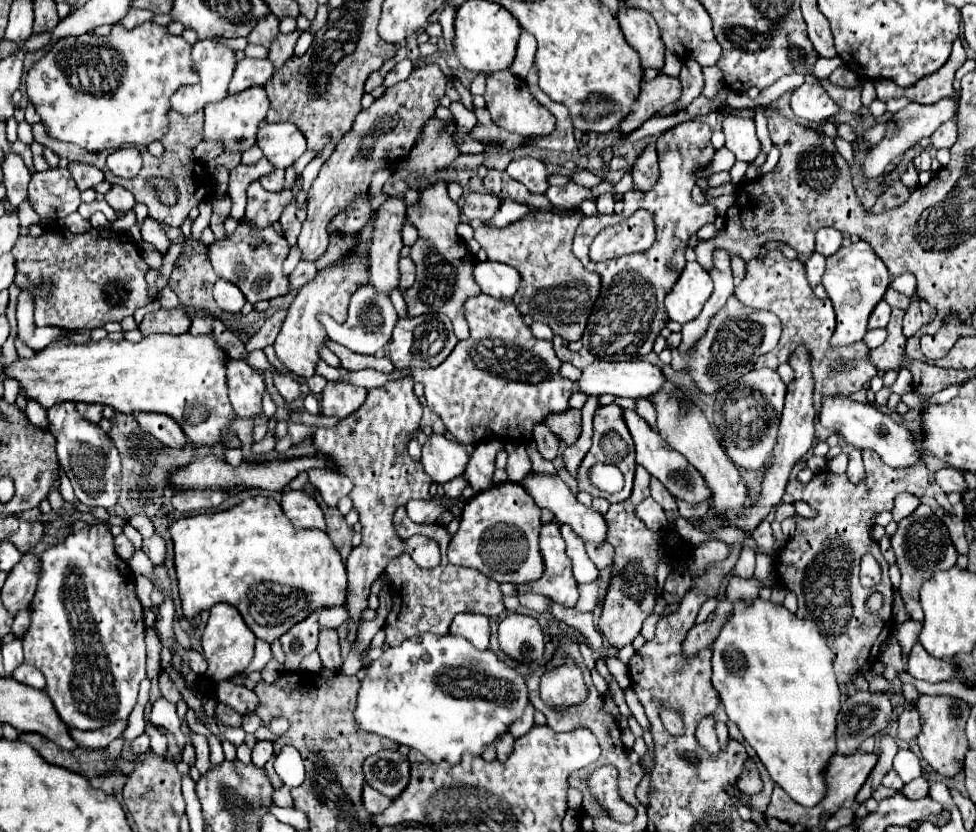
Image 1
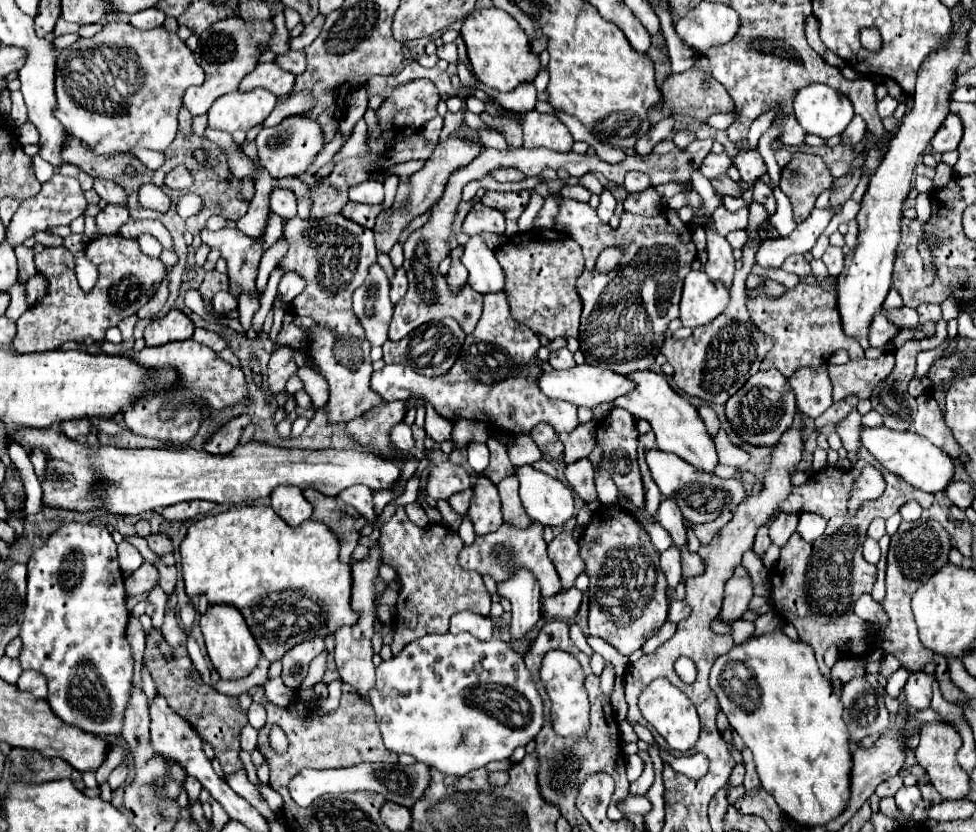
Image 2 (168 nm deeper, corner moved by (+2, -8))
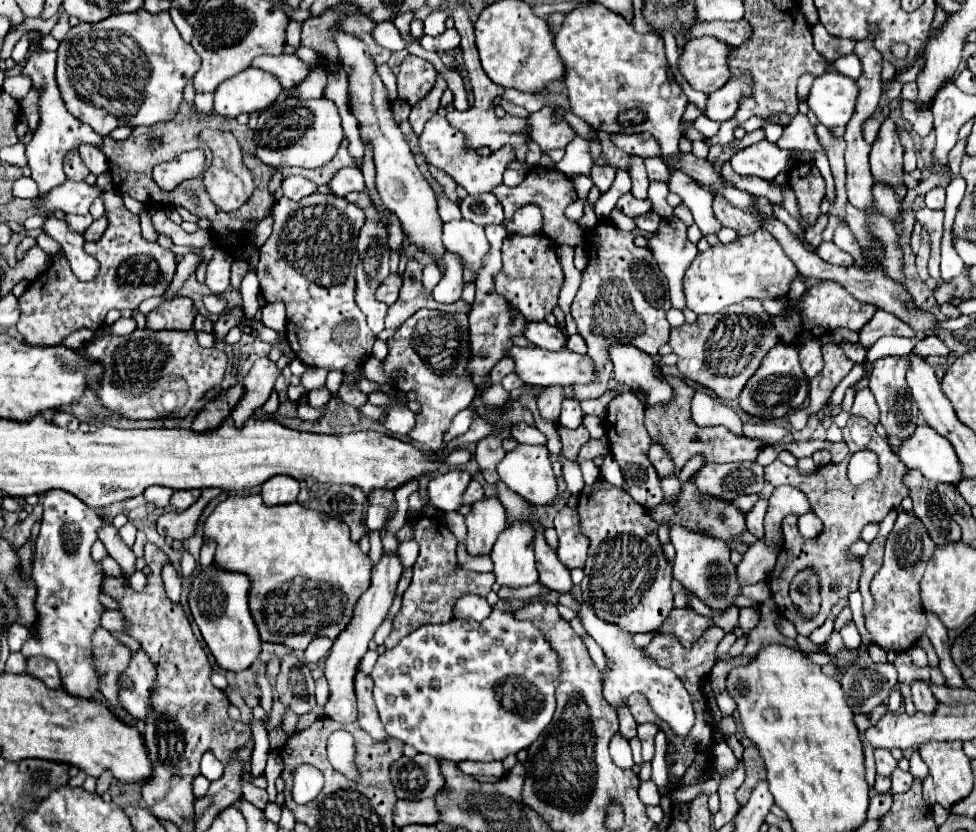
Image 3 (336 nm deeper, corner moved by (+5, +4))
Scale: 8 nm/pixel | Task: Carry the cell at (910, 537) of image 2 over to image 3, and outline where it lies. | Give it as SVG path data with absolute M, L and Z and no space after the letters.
M904 511L898 513L894 529L886 541L884 565L870 583L874 609L866 615L868 633L872 635L874 643L884 647L886 651L902 653L910 649L926 631L926 613L920 599L920 579L934 547L936 545L928 537L928 531L924 529L924 525L920 525L920 521L916 521L916 517Z

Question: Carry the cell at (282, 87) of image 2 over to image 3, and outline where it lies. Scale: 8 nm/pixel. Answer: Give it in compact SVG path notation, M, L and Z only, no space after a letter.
M260 55L256 61L252 61L252 65L276 75L284 89L296 87L310 73L310 67L296 55Z

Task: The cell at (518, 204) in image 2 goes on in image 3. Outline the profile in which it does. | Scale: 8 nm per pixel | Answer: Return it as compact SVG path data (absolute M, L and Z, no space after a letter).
M532 167L528 171L528 177L518 185L518 187L506 187L506 185L498 185L494 191L492 191L498 201L502 203L504 207L504 215L506 219L510 219L514 215L514 211L518 207L524 207L524 205L538 205L540 211L542 211L542 219L544 219L544 227L542 227L542 233L552 239L552 241L560 241L560 243L568 243L568 245L578 245L580 243L580 227L576 221L568 219L564 215L564 209L574 203L578 199L576 195L576 187L574 183L570 181L570 177L566 177L562 171L558 169L546 169L546 167Z

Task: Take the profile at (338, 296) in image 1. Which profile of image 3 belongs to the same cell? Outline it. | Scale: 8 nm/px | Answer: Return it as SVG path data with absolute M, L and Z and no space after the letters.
M262 357L252 365L250 373L244 377L244 395L230 413L236 429L240 429L254 415L254 411L266 403L274 389L276 373L276 363L272 363L268 357Z

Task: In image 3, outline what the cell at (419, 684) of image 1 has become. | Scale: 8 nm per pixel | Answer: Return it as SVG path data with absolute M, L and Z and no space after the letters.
M492 611L484 621L472 621L472 619L452 619L448 623L440 623L440 625L422 625L420 629L412 631L408 637L404 637L394 649L384 651L378 657L378 663L372 671L372 681L374 681L374 701L378 705L378 713L380 719L384 723L384 729L390 737L412 745L418 753L426 753L436 757L438 761L502 761L508 755L516 755L522 749L528 749L538 737L540 733L548 727L548 723L552 721L554 709L556 709L556 687L560 683L560 659L556 655L556 651L550 647L550 643L546 641L546 637L540 633L540 629L536 629L530 621L516 621L512 613L508 611Z

